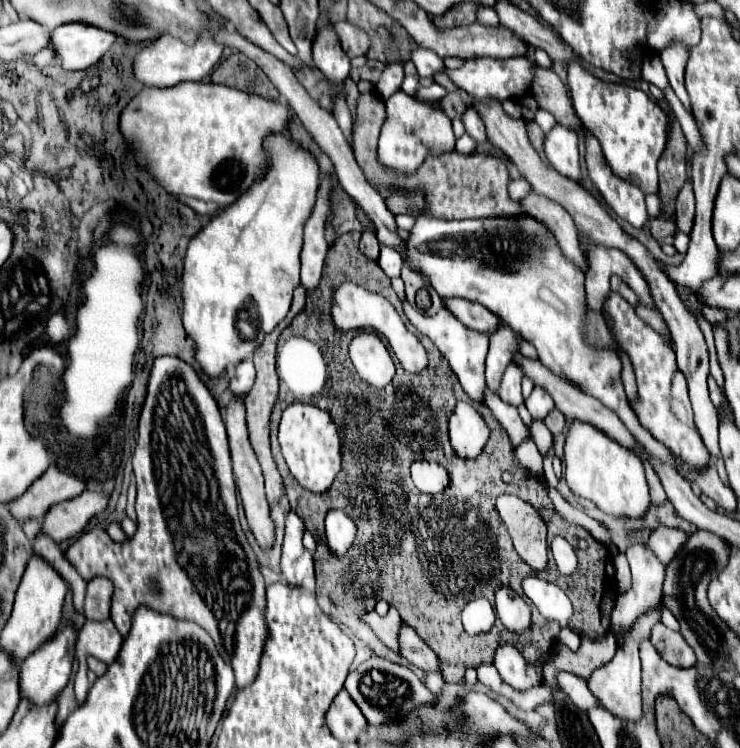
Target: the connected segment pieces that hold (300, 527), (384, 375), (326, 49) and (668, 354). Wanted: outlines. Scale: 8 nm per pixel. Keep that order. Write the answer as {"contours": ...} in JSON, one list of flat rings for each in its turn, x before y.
{"contours":[[[290,511,286,519,286,535,282,543,282,573,290,585,303,586,315,592,313,556,310,551,304,549,302,535,304,535,304,523,294,511]],[[360,331,350,343,350,359,358,375,374,385,386,387,395,375,395,364,387,347,374,335]],[[332,25,320,27,316,35,316,45,312,47,312,59,328,83,346,81,350,73,350,59,342,51,338,35]],[[610,293,610,297,604,303,604,311,614,319,616,339,618,339,620,347,630,355,632,365,634,365,640,399,636,403,632,403,632,409,636,411,640,423,646,429,650,429,650,433,658,441,662,441,666,447,670,447,688,467,692,467,692,469,704,467,710,461,710,455,708,455,708,451,698,435,698,429,694,425,686,379,676,365,674,349,664,343,660,333,656,333,642,319,638,319,634,313,634,307,630,307,630,303,626,303,618,293]]]}

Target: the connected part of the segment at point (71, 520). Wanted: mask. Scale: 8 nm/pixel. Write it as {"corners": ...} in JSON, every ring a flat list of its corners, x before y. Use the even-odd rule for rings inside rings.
{"corners":[[84,491,82,495,70,501,50,507,42,523,42,533,52,537,56,543,62,543,78,535,86,527,88,519,104,511,106,505,108,505,108,495]]}

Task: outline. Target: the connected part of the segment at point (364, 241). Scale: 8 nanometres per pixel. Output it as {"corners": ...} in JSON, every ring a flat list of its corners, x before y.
{"corners":[[364,231,362,233,362,239,360,239,360,251,368,257,368,259,378,259,378,253,380,253,380,243,376,239,376,235,372,231]]}

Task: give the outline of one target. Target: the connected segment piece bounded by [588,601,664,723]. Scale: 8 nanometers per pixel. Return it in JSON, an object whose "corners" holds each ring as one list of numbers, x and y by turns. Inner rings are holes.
{"corners":[[662,601,658,603,658,607,654,607,654,611,646,611,646,615,642,615,642,619,638,619,638,623,634,623,634,627,626,633,624,643,618,647,614,659,604,663,602,667,598,667,588,679,590,691,602,701,602,705,610,713,618,715,620,719,636,723,642,717,642,693,640,693,642,665,640,665,640,659,638,659,638,643,642,643,642,639,650,639,650,631,656,623,660,623,662,611,664,611]]}

